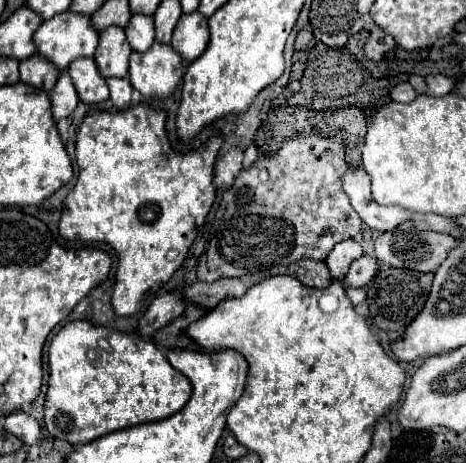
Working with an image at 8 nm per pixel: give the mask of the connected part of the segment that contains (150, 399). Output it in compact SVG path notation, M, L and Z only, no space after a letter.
M87 320L67 322L51 340L45 426L55 438L87 444L115 430L169 418L189 398L191 382L171 368L165 354L151 340L105 330Z

